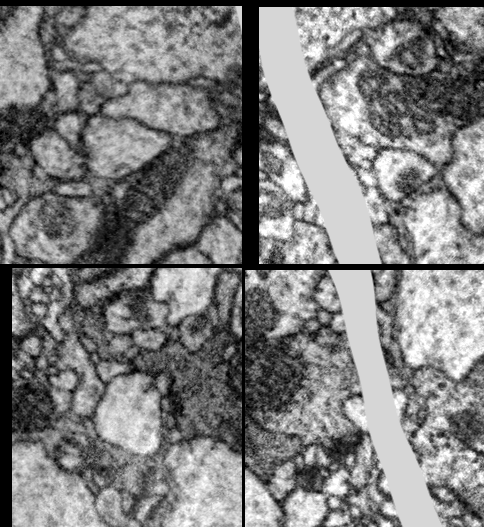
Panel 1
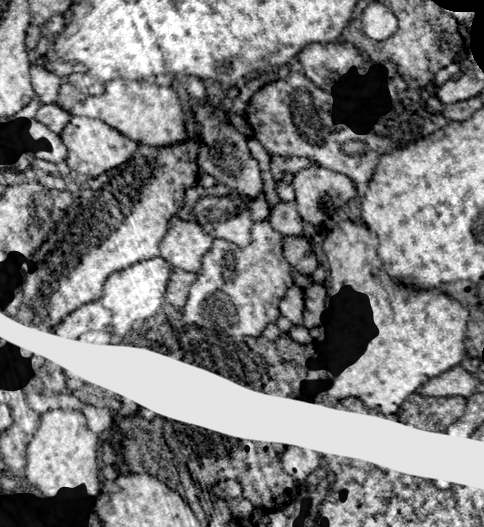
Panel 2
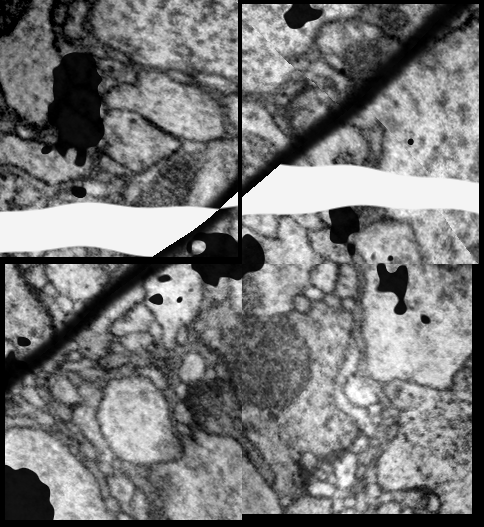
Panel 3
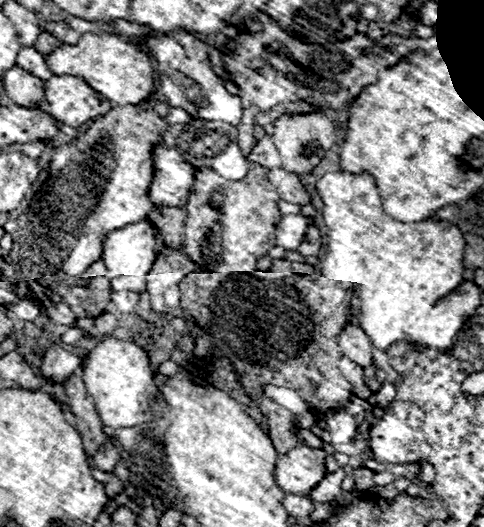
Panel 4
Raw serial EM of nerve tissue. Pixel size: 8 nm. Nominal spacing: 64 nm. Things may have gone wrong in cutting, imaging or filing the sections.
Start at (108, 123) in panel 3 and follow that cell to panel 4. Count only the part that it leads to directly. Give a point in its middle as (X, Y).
(69, 99)

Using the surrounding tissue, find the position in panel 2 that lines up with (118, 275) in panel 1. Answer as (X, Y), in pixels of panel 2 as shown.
(72, 278)

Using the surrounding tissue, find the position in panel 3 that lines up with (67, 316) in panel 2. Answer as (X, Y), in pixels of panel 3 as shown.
(113, 314)

